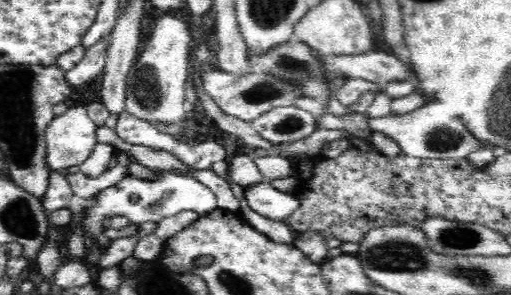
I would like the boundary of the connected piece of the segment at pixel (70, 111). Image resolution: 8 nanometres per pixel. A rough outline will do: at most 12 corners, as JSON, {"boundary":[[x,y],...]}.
{"boundary":[[84,100],[46,127],[51,172],[80,165],[98,145]]}

